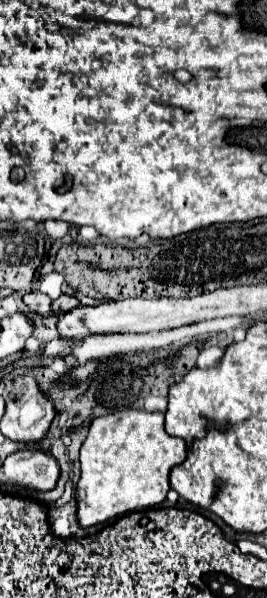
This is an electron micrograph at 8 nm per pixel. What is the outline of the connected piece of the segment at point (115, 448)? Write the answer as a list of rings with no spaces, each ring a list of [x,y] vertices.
[[[115,410],[91,422],[89,434],[81,446],[81,478],[77,484],[77,522],[81,528],[101,524],[109,518],[123,516],[137,510],[159,506],[169,492],[169,472],[187,456],[183,438],[173,438],[163,428],[163,414],[149,414],[145,410]]]

